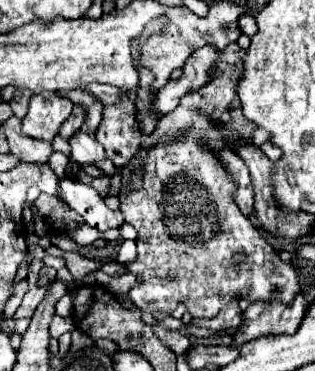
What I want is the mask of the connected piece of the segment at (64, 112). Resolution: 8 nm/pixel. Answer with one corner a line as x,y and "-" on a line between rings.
56,92
32,96
28,114
22,120
22,132
30,138
52,142
62,122
70,116
72,106
70,100
60,98

